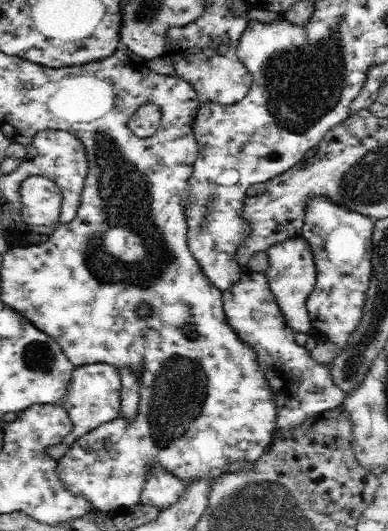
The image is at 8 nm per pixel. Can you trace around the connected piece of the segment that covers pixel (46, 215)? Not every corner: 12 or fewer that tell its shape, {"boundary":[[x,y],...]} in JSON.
{"boundary":[[49,178],[21,183],[27,226],[58,225],[61,190]]}

